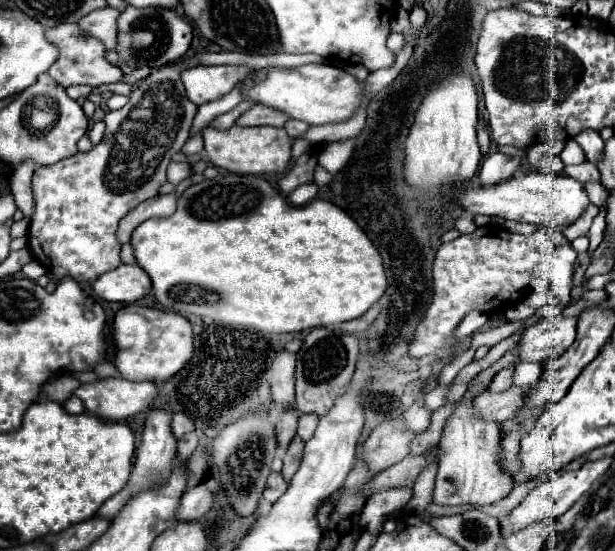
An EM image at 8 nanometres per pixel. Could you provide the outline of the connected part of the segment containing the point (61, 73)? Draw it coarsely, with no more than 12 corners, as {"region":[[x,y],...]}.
{"region":[[78,24],[46,28],[60,56],[48,74],[64,88],[122,78],[102,42]]}

